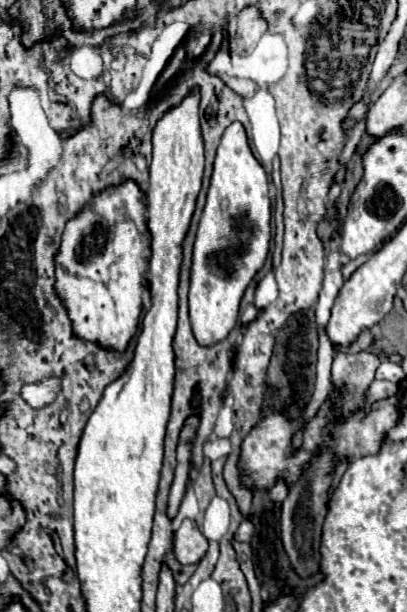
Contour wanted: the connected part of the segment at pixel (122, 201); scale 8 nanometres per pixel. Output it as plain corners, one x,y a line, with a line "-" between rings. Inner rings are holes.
124,180
116,186
106,186
104,190
94,192
90,202
74,218
66,222
58,254
54,256
54,292
68,312
72,332
76,338
112,350
128,348
128,342
138,330
142,314
142,294
146,290
150,240
152,238
146,216
146,194
134,180

